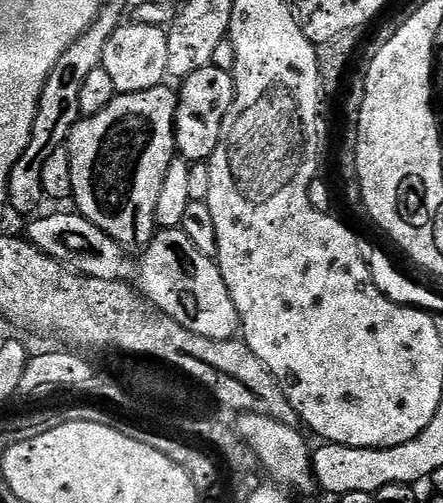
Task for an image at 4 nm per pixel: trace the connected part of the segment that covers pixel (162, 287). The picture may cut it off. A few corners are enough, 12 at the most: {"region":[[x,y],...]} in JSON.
{"region":[[159,229],[133,281],[208,339],[240,332],[218,264]]}

